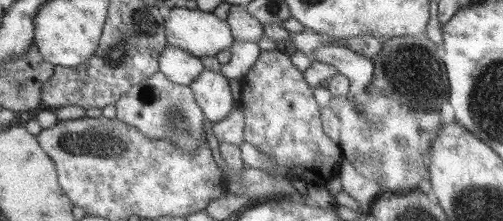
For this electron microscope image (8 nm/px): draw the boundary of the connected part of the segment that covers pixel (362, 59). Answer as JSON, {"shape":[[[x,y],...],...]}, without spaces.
{"shape":[[[324,46],[314,50],[313,61],[321,62],[337,69],[337,73],[347,79],[351,86],[347,96],[363,95],[373,81],[374,62],[369,57],[361,56],[347,47]]]}

